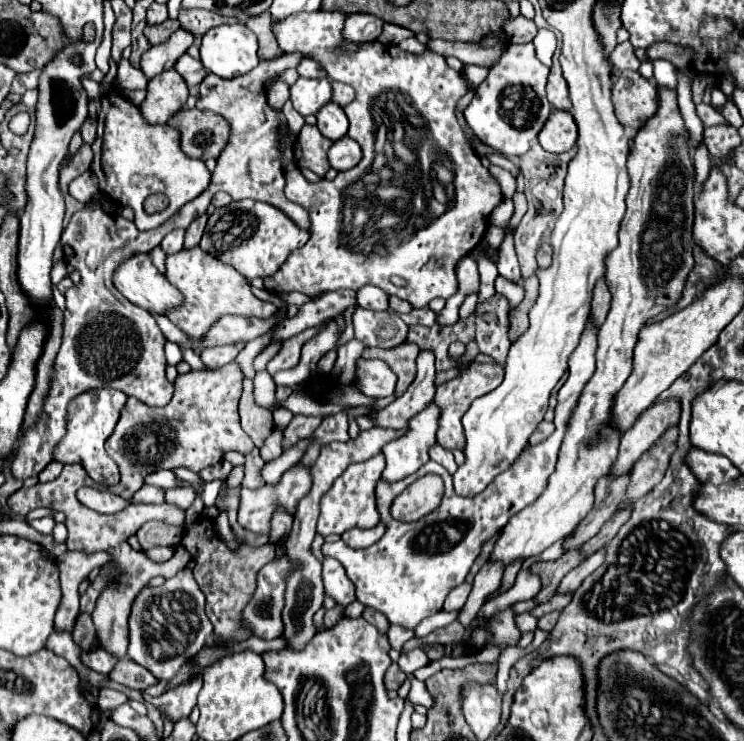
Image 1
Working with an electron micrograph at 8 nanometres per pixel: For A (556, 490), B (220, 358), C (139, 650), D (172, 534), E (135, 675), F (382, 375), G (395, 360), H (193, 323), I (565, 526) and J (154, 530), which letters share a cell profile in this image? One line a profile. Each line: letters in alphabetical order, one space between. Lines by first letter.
A I
B
C
D J
E
F
G
H

